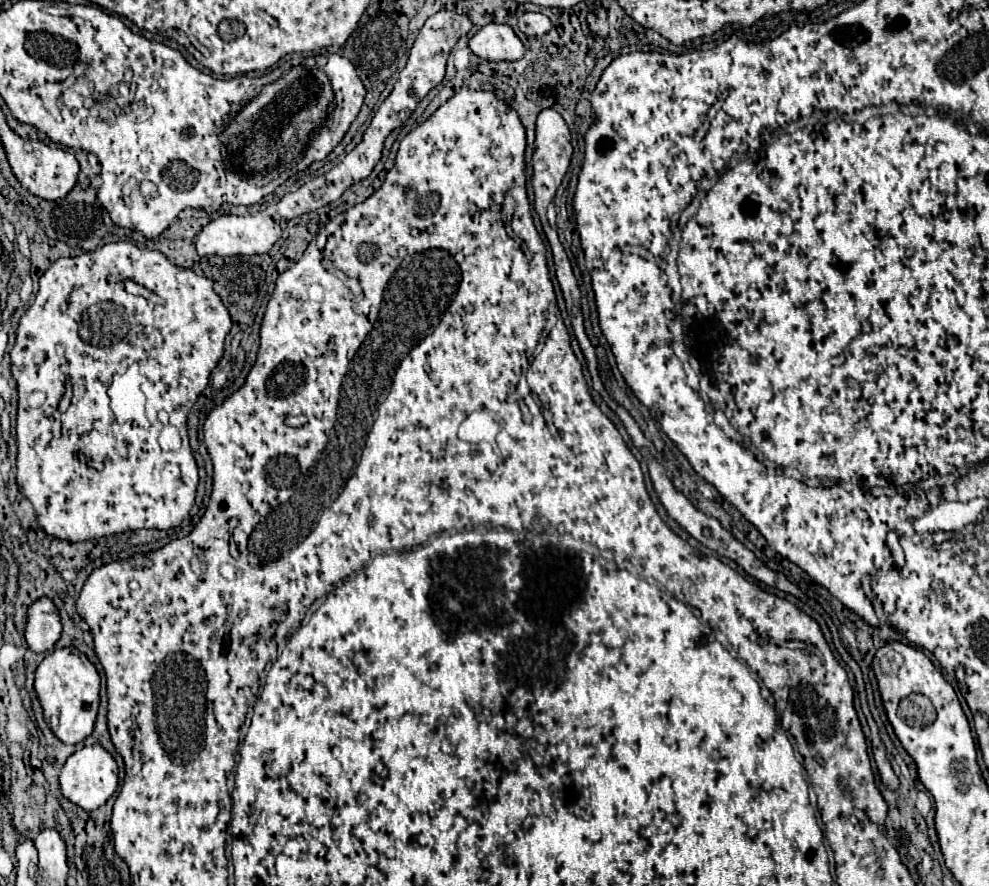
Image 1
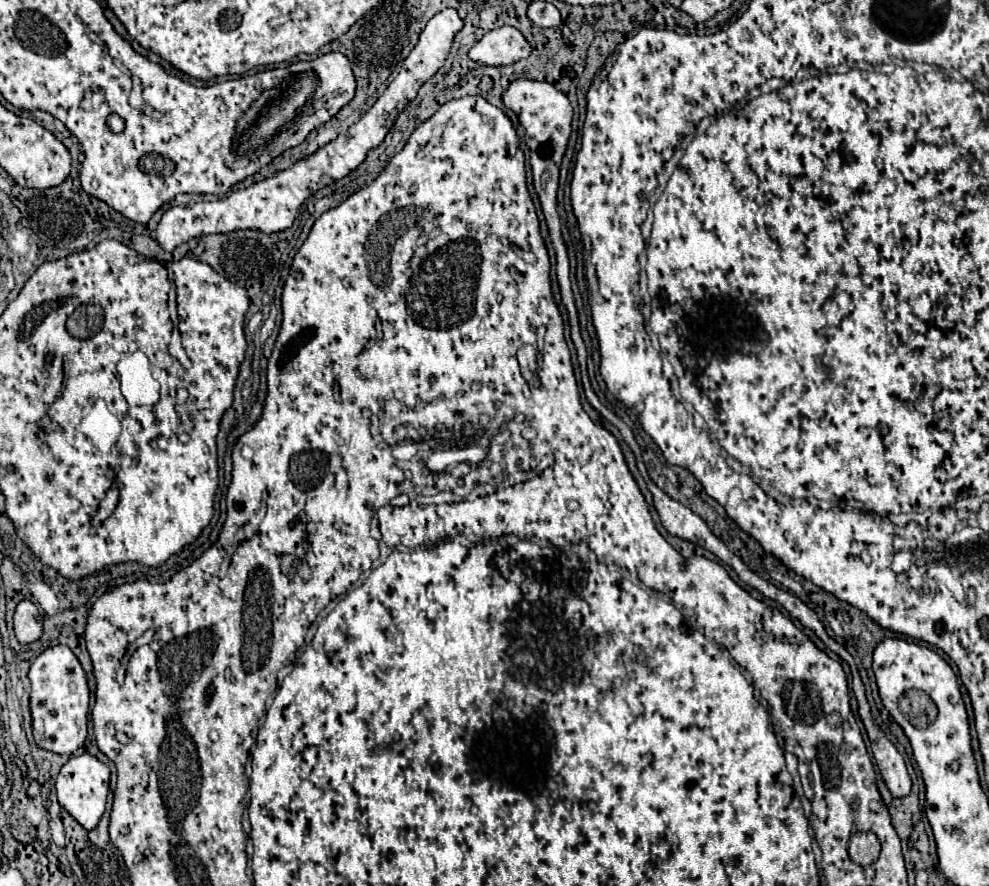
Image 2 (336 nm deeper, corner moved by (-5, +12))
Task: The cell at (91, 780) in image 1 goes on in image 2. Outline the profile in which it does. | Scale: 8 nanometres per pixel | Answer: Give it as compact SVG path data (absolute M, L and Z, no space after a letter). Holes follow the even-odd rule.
M87 752L81 756L71 756L55 780L55 792L59 804L71 814L75 822L79 822L89 832L97 826L97 822L105 812L109 794L109 768Z

